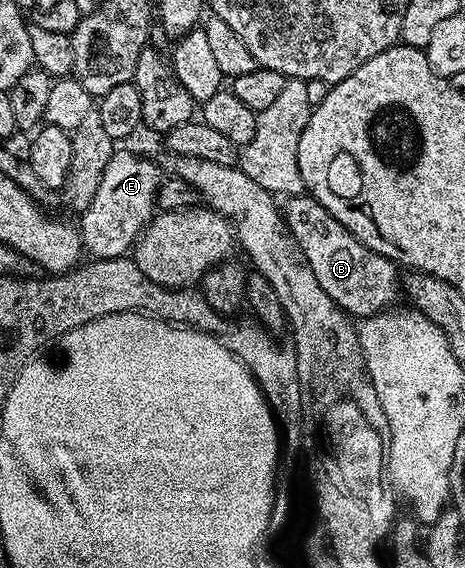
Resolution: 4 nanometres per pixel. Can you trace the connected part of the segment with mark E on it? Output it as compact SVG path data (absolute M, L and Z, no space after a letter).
M116 150L103 171L94 200L78 220L83 251L98 260L113 260L125 255L140 239L141 232L157 211L156 192L161 179L162 173L156 169L154 161L136 152Z

